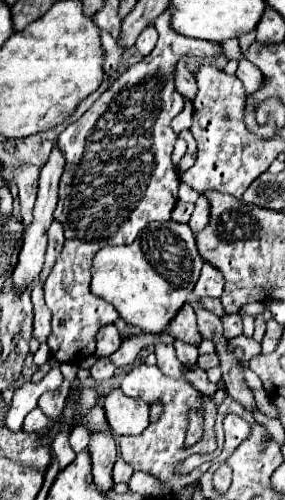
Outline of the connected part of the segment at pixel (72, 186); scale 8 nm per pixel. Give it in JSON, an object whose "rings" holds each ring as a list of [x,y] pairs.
{"rings":[[[167,16],[155,18],[159,42],[149,56],[141,62],[127,68],[123,74],[117,76],[113,86],[101,94],[101,98],[71,126],[67,126],[57,146],[65,154],[67,166],[61,176],[59,184],[59,204],[55,210],[55,220],[65,228],[65,246],[61,256],[57,258],[43,290],[45,290],[45,304],[49,306],[53,318],[53,332],[47,340],[51,348],[51,356],[59,362],[81,362],[83,358],[95,352],[95,332],[103,324],[111,324],[117,318],[117,310],[99,296],[89,292],[91,282],[91,258],[95,250],[107,244],[131,244],[141,228],[149,222],[171,220],[171,210],[177,202],[177,188],[179,188],[179,172],[171,162],[171,152],[175,146],[175,132],[171,130],[171,120],[183,110],[183,102],[175,102],[171,98],[171,82],[175,64],[181,57],[211,58],[223,48],[215,42],[183,38],[181,34],[171,32],[171,22]]]}

